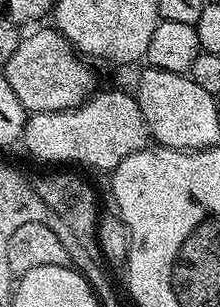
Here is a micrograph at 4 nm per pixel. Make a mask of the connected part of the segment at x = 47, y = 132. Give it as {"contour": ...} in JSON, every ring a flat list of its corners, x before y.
{"contour":[[106,89,95,92,74,109,30,113,20,141,38,161,71,161,90,169,112,171,128,155,147,148,148,134,137,96]]}

